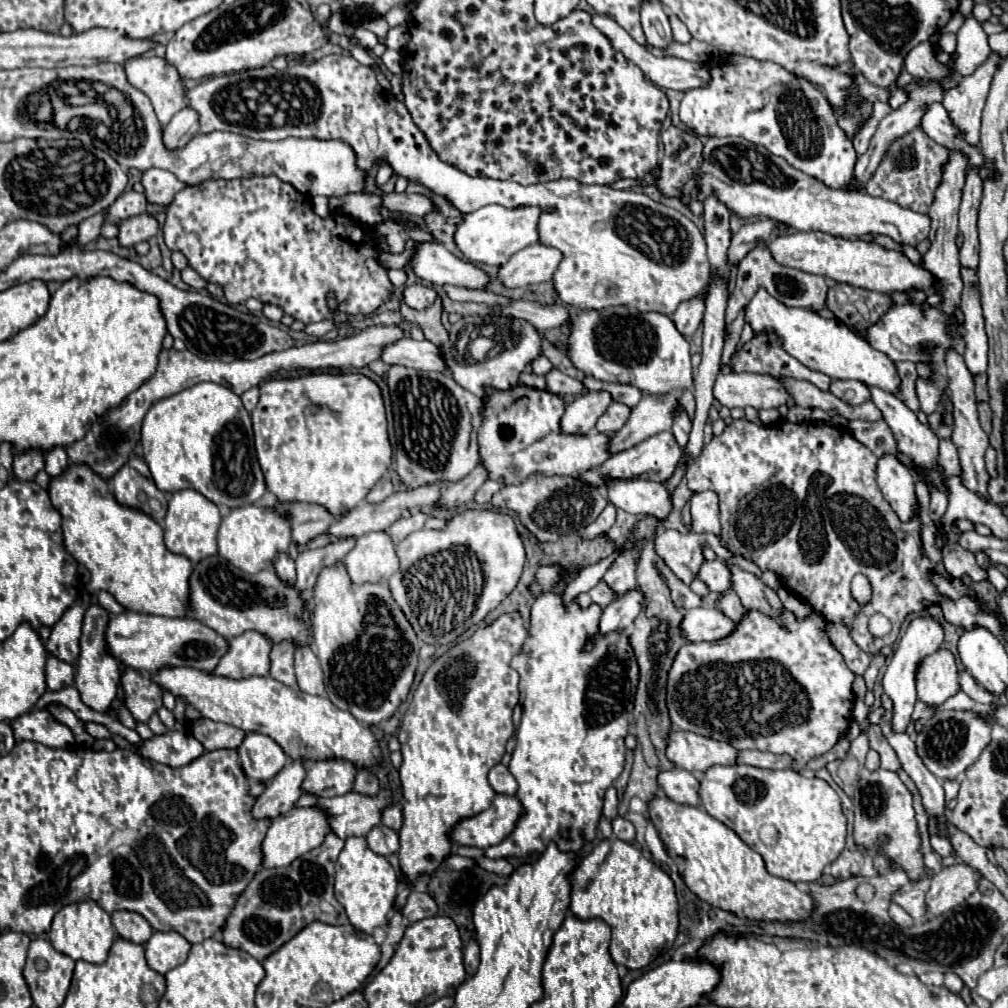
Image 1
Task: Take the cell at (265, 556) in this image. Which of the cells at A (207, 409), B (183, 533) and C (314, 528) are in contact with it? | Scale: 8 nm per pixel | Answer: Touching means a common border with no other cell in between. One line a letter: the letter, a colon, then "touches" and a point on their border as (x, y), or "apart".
A: touches (243, 505)
B: touches (217, 534)
C: touches (289, 521)

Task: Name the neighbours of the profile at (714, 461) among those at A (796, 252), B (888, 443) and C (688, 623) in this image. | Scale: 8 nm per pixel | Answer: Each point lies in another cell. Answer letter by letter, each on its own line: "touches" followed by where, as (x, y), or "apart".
A: apart
B: touches (861, 443)
C: apart

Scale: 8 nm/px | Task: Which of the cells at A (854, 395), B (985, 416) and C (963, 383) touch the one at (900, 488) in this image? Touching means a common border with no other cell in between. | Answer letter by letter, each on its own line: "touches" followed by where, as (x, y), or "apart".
A: apart
B: apart
C: apart

